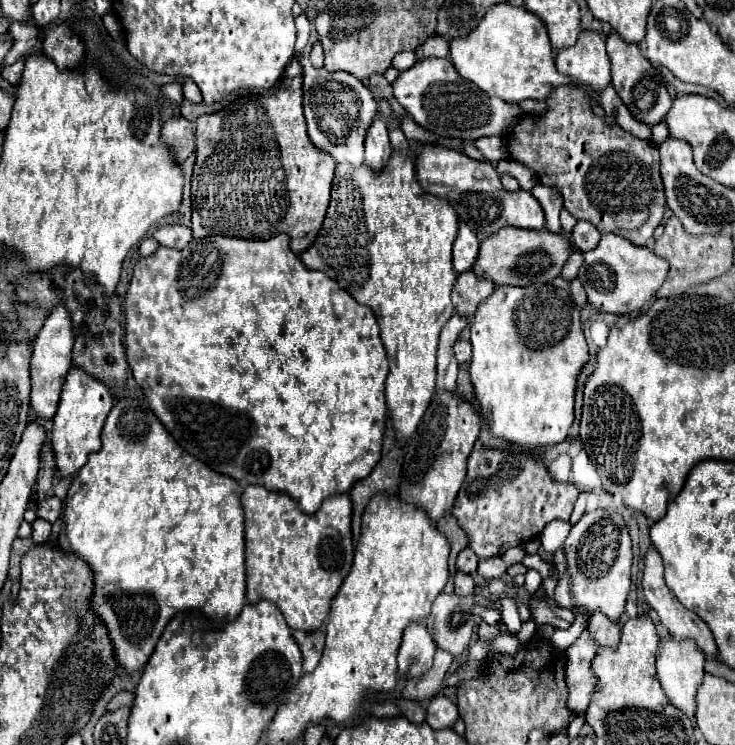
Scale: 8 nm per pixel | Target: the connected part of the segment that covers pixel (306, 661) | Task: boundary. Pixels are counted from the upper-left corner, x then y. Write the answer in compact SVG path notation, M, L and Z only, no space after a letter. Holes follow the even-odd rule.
M310 632L308 636L294 636L294 640L296 640L296 644L300 646L300 652L302 652L302 670L304 670L304 674L308 674L308 672L312 672L316 666L318 666L318 662L320 662L320 656L322 656L322 648L324 648L324 632L320 634L314 634L314 632ZM314 638L318 638L320 642L318 644L314 644Z

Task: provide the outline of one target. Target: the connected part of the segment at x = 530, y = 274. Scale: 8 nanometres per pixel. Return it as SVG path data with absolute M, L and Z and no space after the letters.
M502 228L480 244L472 272L482 280L492 280L496 286L526 286L538 282L552 282L560 274L568 256L570 242L564 236L550 236L546 228L542 230Z

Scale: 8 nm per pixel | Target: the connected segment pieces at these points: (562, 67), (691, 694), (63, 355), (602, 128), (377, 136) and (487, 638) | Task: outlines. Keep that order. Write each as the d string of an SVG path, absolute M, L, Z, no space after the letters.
M582 30L572 48L556 54L556 70L572 78L576 84L590 86L592 92L602 92L610 84L610 60L604 40L596 32Z
M672 636L660 640L658 654L656 654L656 670L658 670L658 680L660 686L666 694L666 698L680 710L684 712L690 720L696 718L696 690L702 682L704 676L704 656L694 648L690 642L676 642Z
M54 308L50 316L46 318L38 338L32 344L32 356L30 356L30 380L32 380L32 392L30 392L30 408L36 412L40 420L52 420L56 408L58 408L58 396L62 388L62 380L66 378L70 364L70 352L74 344L74 334L70 332L70 318L66 316L64 308Z
M558 86L546 98L548 110L542 116L522 116L504 136L508 154L512 160L528 166L536 172L538 182L550 188L556 188L564 198L564 208L576 220L592 222L600 234L618 234L626 236L636 246L644 246L650 238L654 228L662 222L664 214L664 190L660 180L660 156L658 146L650 140L640 140L630 132L622 130L620 126L608 128L604 118L594 114L590 94L582 88Z
M382 118L374 120L374 124L368 128L364 146L366 146L366 166L372 168L374 172L382 172L382 168L388 164L392 156L386 124Z
M480 622L478 624L478 640L480 642L492 642L498 634L508 634L508 636L514 636L508 626L504 622L496 622L496 624L486 624L486 622Z

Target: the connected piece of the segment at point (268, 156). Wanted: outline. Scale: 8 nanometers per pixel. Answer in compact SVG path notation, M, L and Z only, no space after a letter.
M294 58L286 66L276 94L248 94L236 98L220 112L200 116L196 120L196 164L192 174L190 224L192 234L194 238L226 234L248 240L268 240L284 232L292 240L292 252L300 256L312 246L326 218L334 170L336 162L326 152L318 152L306 134L306 122L302 114L302 66Z

